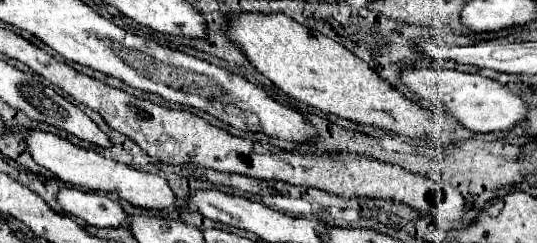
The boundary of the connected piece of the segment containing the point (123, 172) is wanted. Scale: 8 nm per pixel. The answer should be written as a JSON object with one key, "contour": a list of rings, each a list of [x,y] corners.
{"contour":[[[26,129],[24,141],[26,141],[26,149],[28,149],[30,157],[34,157],[34,161],[38,165],[52,171],[64,183],[82,185],[82,187],[88,187],[92,191],[116,193],[122,199],[126,199],[128,203],[132,203],[136,207],[146,207],[146,209],[168,209],[168,211],[172,211],[178,205],[172,189],[168,187],[168,183],[160,175],[138,171],[134,167],[128,167],[128,165],[118,163],[114,159],[108,159],[108,157],[104,157],[104,155],[92,151],[92,149],[84,149],[80,145],[74,145],[68,139],[62,139],[54,133],[48,133],[48,131]]]}

